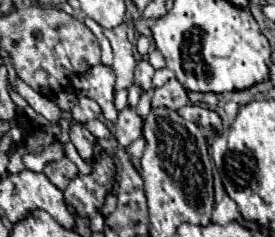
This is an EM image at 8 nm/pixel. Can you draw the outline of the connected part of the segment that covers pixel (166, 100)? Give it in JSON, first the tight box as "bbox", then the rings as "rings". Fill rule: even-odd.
{"bbox":[151,77,189,109],"rings":[[[173,77],[169,79],[163,87],[155,89],[155,95],[153,95],[153,101],[151,101],[155,107],[169,107],[169,109],[181,109],[183,105],[189,103],[187,99],[187,91],[183,89],[183,85]]]}

